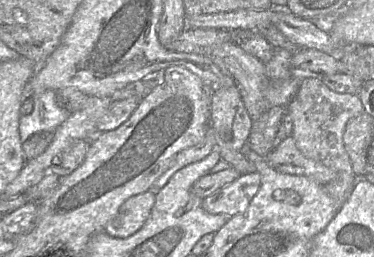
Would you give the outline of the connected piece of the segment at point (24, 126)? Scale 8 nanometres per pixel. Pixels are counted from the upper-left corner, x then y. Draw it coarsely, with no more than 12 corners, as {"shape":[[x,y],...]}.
{"shape":[[56,91],[36,98],[32,113],[20,117],[21,141],[55,131],[70,114]]}

